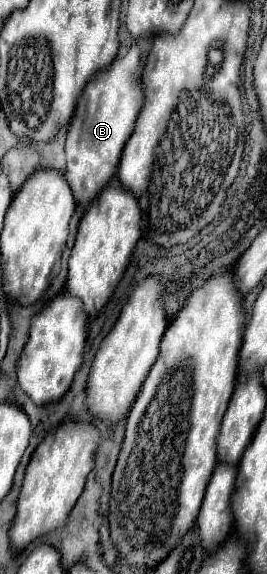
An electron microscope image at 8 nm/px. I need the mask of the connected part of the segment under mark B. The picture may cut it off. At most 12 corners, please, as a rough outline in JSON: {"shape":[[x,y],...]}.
{"shape":[[138,47],[88,81],[66,135],[80,205],[110,181],[144,103]]}

